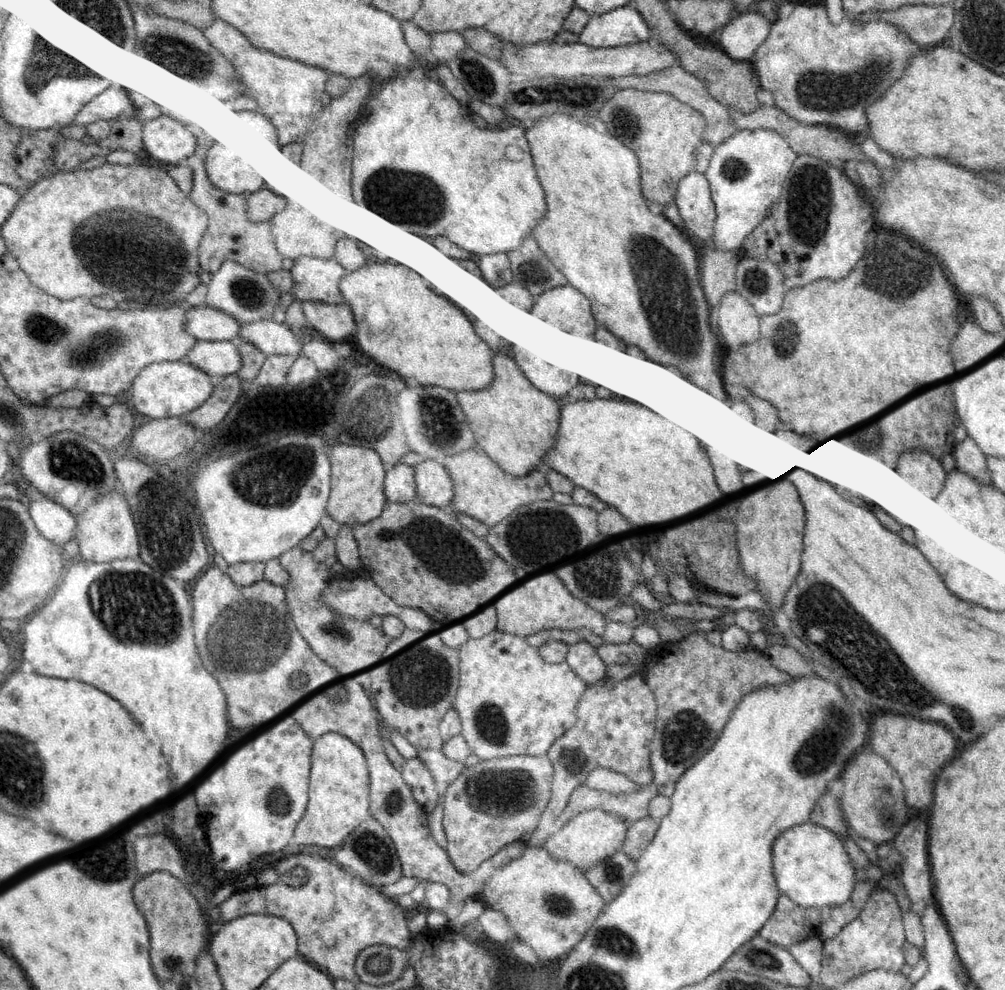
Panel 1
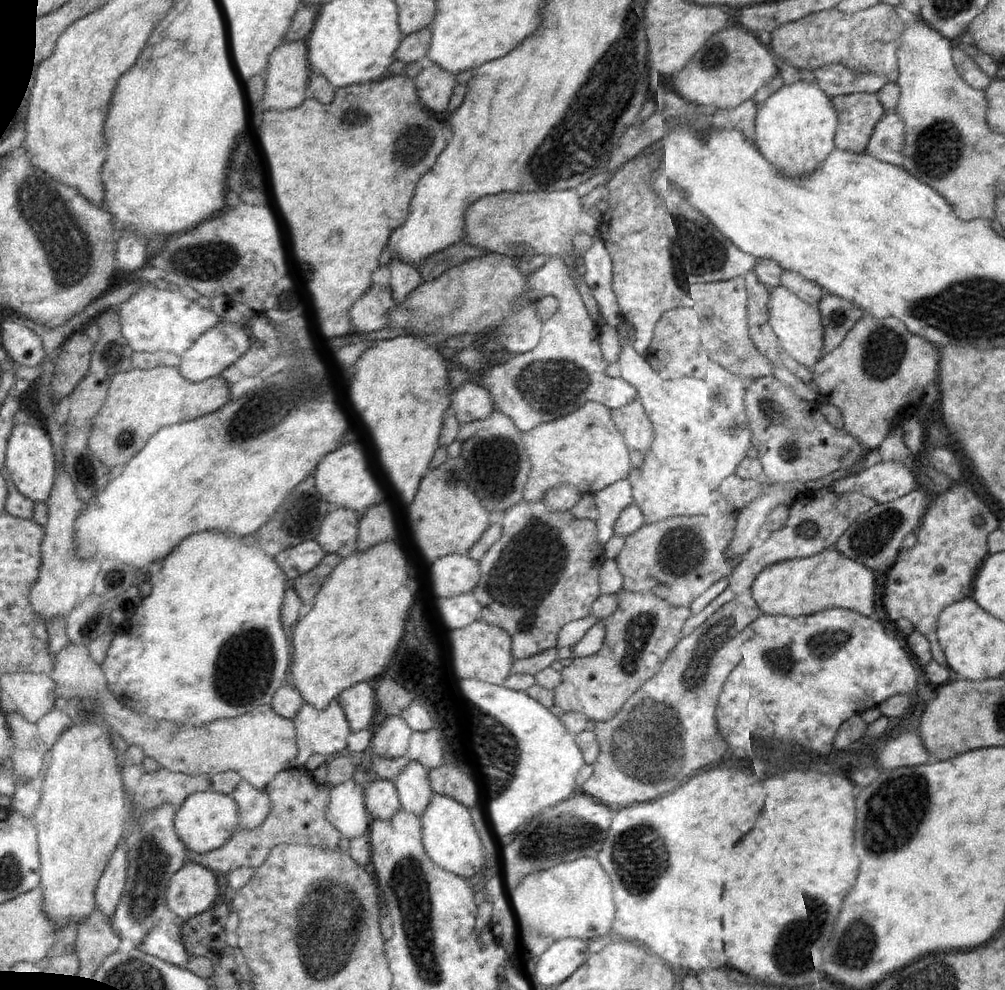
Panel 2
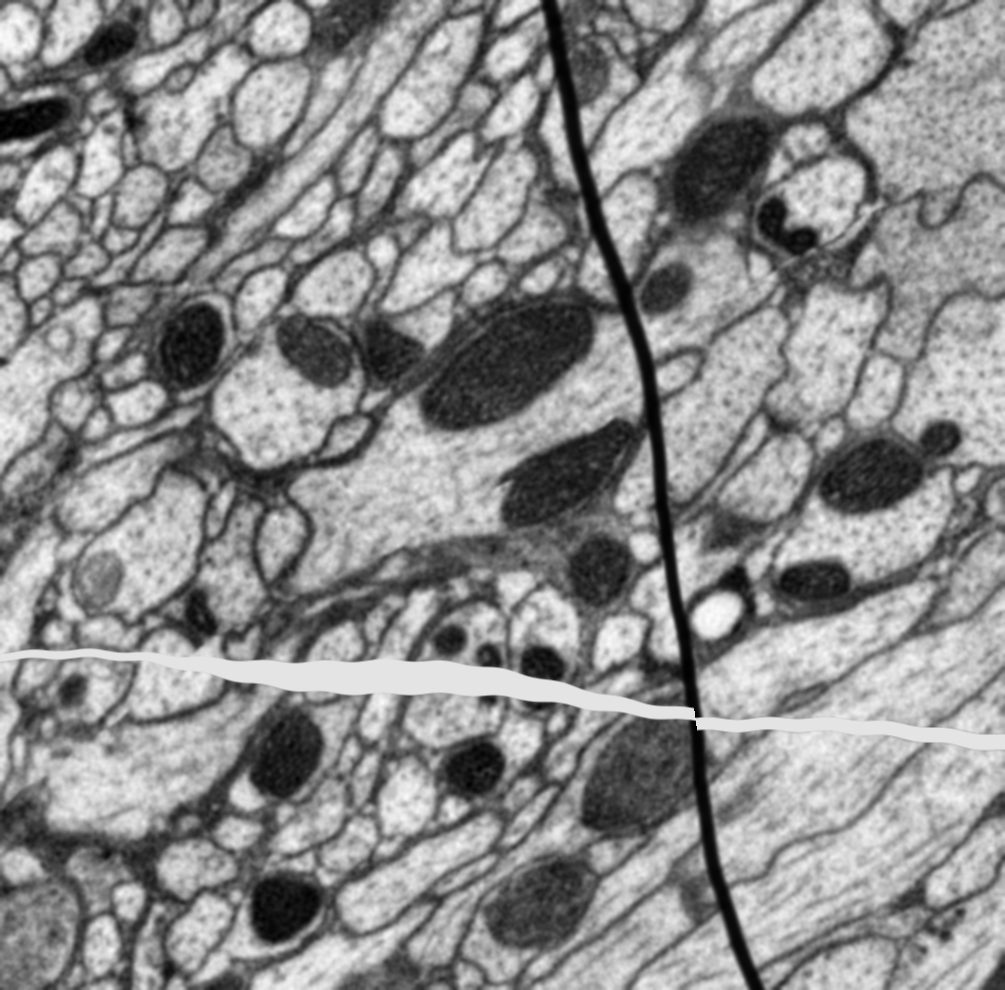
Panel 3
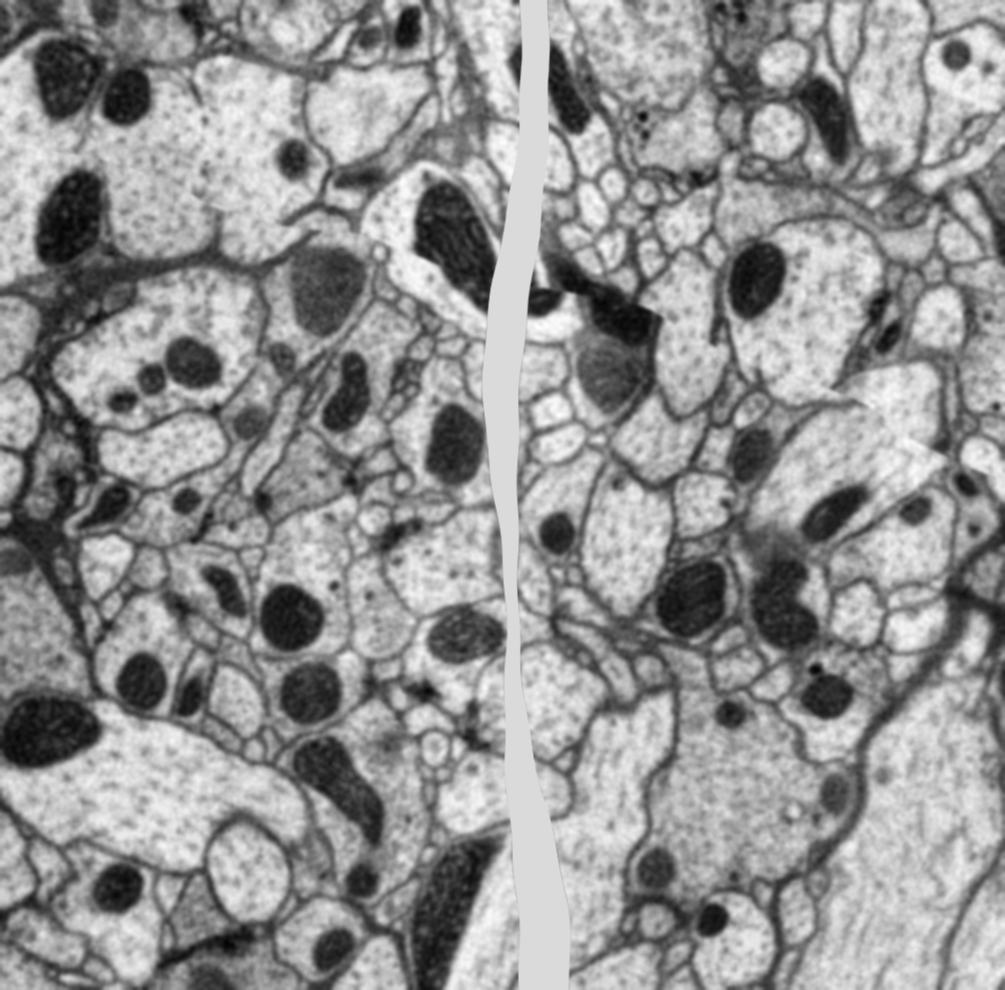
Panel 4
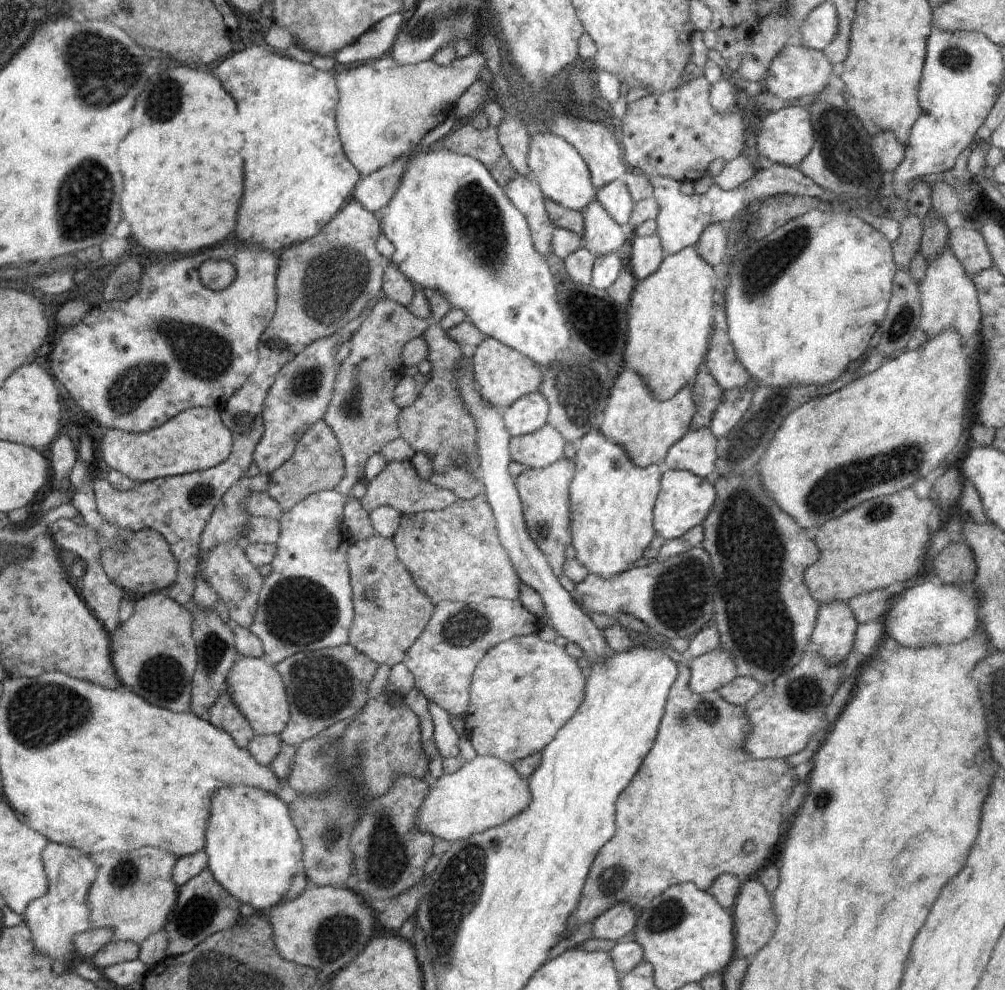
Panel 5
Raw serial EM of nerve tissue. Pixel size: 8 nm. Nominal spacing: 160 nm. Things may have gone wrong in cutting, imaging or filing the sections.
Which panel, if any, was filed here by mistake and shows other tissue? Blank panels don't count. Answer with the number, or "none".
3

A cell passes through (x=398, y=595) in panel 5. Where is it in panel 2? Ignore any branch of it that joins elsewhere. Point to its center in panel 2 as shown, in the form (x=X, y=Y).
(x=636, y=430)

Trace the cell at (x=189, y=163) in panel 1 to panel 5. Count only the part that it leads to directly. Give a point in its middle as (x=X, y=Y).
(x=676, y=136)

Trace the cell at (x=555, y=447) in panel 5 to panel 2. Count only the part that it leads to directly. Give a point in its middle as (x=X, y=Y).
(x=450, y=575)

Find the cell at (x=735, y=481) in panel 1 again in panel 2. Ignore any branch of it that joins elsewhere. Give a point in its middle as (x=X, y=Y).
(x=471, y=296)

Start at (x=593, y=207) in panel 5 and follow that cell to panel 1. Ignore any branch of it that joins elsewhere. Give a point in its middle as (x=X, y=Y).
(x=217, y=358)

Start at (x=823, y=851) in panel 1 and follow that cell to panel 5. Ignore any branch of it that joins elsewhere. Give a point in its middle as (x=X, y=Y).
(x=252, y=846)

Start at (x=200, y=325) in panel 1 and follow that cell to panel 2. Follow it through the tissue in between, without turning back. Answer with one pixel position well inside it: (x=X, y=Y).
(x=381, y=798)

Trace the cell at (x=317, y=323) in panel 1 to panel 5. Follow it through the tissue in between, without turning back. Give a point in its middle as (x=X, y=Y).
(x=648, y=253)

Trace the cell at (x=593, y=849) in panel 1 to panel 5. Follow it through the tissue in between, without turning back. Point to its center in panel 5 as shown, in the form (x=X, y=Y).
(x=258, y=690)

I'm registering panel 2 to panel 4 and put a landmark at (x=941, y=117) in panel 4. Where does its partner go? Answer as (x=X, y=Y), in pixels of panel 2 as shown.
(x=26, y=813)

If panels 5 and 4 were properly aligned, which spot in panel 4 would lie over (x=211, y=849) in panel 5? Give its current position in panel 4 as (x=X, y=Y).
(x=206, y=854)

